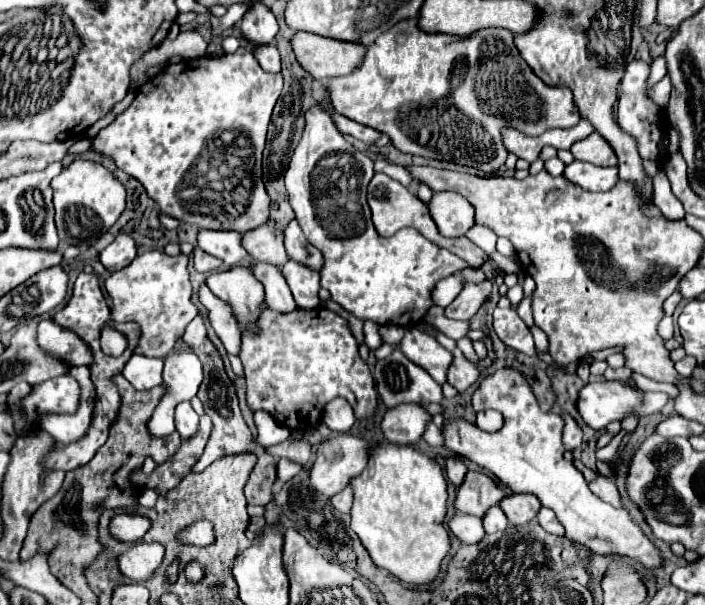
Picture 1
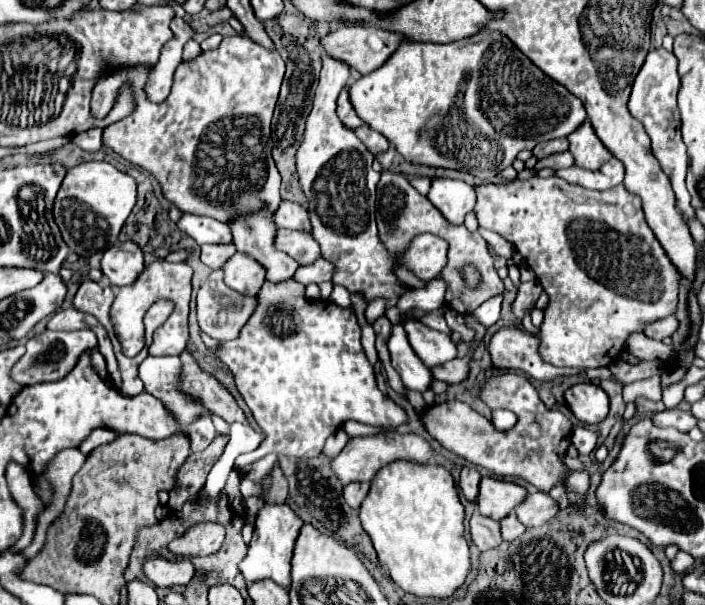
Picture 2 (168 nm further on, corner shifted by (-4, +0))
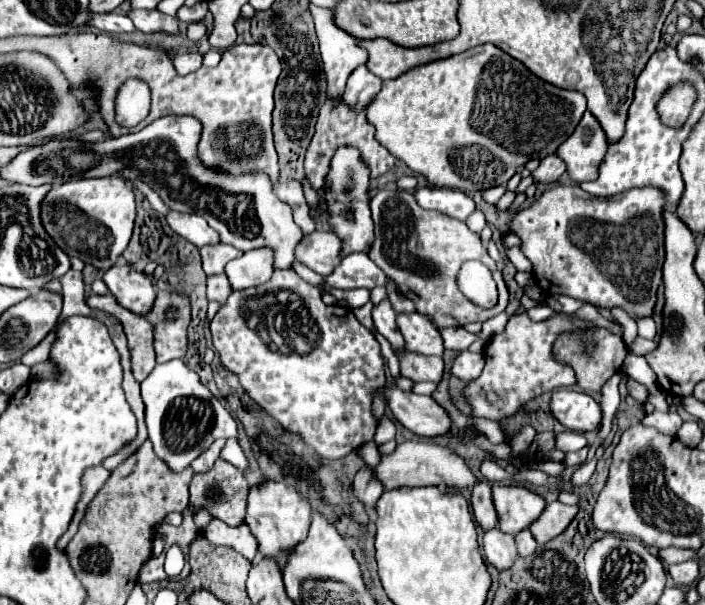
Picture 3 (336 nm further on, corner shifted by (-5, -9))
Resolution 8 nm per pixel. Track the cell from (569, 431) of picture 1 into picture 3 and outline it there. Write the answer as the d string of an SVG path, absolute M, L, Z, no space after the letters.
M589 446L577 450L577 452L569 452L567 458L565 458L565 464L567 466L581 466L587 462L587 454L589 454Z

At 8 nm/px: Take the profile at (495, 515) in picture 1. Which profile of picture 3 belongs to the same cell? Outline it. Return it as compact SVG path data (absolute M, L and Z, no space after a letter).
M521 530L517 536L515 536L515 542L517 542L517 552L519 556L531 556L537 548L537 542L535 538L531 536L529 530Z

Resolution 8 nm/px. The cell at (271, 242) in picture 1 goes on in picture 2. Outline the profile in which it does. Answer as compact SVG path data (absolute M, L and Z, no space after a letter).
M278 229L276 235L276 249L288 253L300 265L310 265L310 261L316 261L320 255L320 245L314 241L312 233L300 233L290 229Z

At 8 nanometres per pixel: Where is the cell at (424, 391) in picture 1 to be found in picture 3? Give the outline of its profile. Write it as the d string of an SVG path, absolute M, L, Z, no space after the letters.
M387 300L381 302L377 308L373 308L373 322L375 322L377 332L383 334L391 342L393 352L403 352L405 350L403 336L399 334L397 324L395 324L395 312L393 312L393 308Z

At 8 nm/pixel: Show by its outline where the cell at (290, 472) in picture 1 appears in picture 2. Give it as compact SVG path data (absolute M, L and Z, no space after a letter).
M290 279L290 281L280 281L280 283L264 281L262 289L260 289L258 295L256 295L256 301L258 301L258 305L256 305L256 309L254 309L250 321L242 327L242 333L240 333L234 341L220 343L220 347L214 349L216 357L218 357L218 359L230 369L230 373L234 375L236 387L238 387L240 395L244 397L244 401L246 401L246 405L250 407L250 411L252 411L256 423L260 425L260 429L262 429L264 435L266 435L264 441L258 445L258 449L254 449L252 453L244 453L244 455L240 455L240 457L236 459L236 465L234 465L234 467L236 467L238 471L242 471L244 465L250 465L250 463L258 461L260 457L264 457L264 455L268 455L268 453L276 453L276 455L282 453L282 455L292 455L292 457L318 457L318 455L322 453L322 447L324 447L324 441L328 439L328 435L332 435L332 433L336 433L338 429L342 429L342 425L344 425L346 421L350 421L350 419L354 419L354 421L358 421L358 423L366 423L366 425L380 425L380 427L394 427L394 429L406 421L404 409L398 407L392 399L386 399L386 397L380 393L378 385L376 385L374 367L370 365L370 361L368 361L368 357L366 357L366 353L364 353L364 349L362 349L362 345L360 345L360 327L358 327L358 323L356 323L356 315L352 313L352 309L338 307L336 303L326 301L326 299L308 299L308 297L304 295L304 285L298 285L294 279Z

